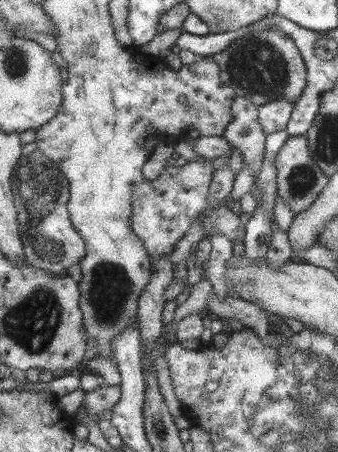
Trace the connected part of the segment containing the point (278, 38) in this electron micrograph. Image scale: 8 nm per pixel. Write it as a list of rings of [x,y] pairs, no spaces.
[[[279,29],[246,32],[215,55],[213,62],[219,66],[221,82],[231,86],[237,97],[246,98],[256,106],[279,99],[294,103],[308,83],[307,70],[299,49],[288,34]]]

